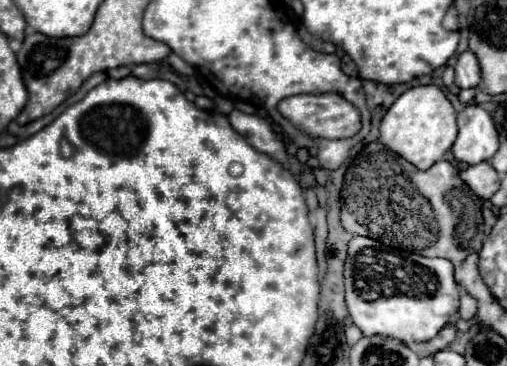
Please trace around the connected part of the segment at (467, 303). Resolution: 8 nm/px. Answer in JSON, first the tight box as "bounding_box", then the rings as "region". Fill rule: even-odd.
{"bounding_box":[460,293,478,319],"region":[[[462,293],[462,299],[460,299],[460,317],[462,319],[472,319],[478,311],[478,303],[476,299],[470,295],[470,293]]]}

